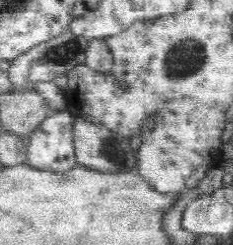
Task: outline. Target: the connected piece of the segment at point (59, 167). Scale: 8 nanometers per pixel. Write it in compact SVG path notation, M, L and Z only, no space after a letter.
M68 110L53 112L29 135L27 163L35 168L65 172L73 168L76 158Z

